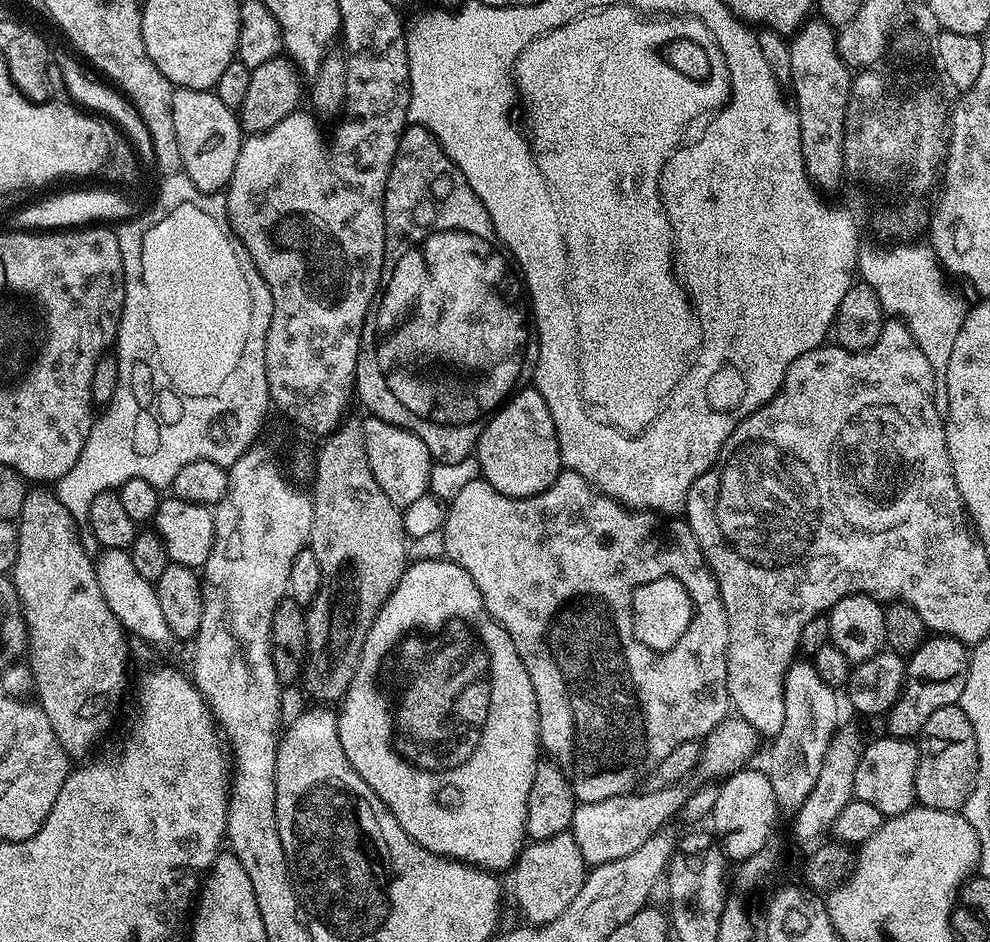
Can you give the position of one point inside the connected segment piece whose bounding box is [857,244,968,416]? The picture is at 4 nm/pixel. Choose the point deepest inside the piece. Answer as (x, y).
(910, 281)

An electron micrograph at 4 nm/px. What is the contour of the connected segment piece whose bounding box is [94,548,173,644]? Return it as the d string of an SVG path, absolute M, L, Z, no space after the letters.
M105 548L95 557L98 587L102 590L102 598L106 598L106 606L114 610L114 618L123 626L125 633L137 636L148 644L164 644L173 639L172 631L166 626L166 618L162 618L162 606L158 606L156 585L146 582L142 574L138 574L132 561L131 551L122 548Z

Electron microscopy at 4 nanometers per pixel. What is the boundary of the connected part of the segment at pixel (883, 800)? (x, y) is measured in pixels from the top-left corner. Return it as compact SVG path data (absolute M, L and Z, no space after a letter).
M887 734L881 736L881 740L869 739L865 743L862 758L858 758L858 770L854 770L852 795L862 802L870 802L874 810L887 818L910 810L917 803L916 775L920 745L912 738Z

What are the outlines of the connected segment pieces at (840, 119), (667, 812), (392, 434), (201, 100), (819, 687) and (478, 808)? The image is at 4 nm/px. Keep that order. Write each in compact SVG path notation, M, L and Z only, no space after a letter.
M805 20L791 37L788 49L792 75L790 91L796 95L794 107L800 123L804 169L814 189L821 193L832 192L846 180L844 120L848 116L848 99L852 96L853 73L842 62L836 50L836 32L825 20Z
M677 782L653 792L641 790L640 793L606 798L602 802L577 803L570 831L574 842L578 842L578 850L582 850L585 865L614 862L618 858L626 858L626 854L634 854L634 850L663 829L660 827L667 820L679 817L680 808L689 798L683 786L683 783Z
M369 415L367 419L363 421L362 427L370 470L378 486L382 486L382 494L386 494L386 498L390 498L390 502L394 502L397 508L408 508L410 502L418 502L418 498L429 491L434 465L432 456L414 433L402 430L390 422L382 422L377 416Z
M176 88L174 91L174 134L178 134L178 150L182 150L183 175L194 182L194 186L203 192L220 192L227 189L230 178L234 174L234 166L238 162L242 129L237 113L233 109L222 106L215 91L190 90Z
M793 662L788 667L784 679L786 718L782 722L782 730L778 730L778 734L771 737L772 749L768 752L772 759L770 775L774 798L781 813L795 814L802 802L806 802L806 794L814 790L814 782L818 782L826 746L830 746L838 727L836 719L840 716L840 708L836 705L836 696L837 689L831 688L818 676L812 662Z
M447 558L409 563L398 586L389 594L382 610L378 610L366 634L356 673L348 691L342 697L340 706L338 734L342 750L346 750L346 758L350 758L350 766L354 766L354 770L358 770L366 786L370 786L370 790L374 790L374 794L382 798L390 814L398 818L402 830L410 834L415 844L420 844L439 856L447 856L450 860L459 860L462 864L470 864L481 870L511 869L515 865L516 857L526 844L524 823L528 813L530 786L534 782L538 763L536 755L541 755L542 752L540 715L536 709L534 686L530 686L530 674L526 674L526 666L522 666L522 658L518 658L518 650L514 650L510 634L506 634L503 626L488 613L478 586L474 586L474 578L470 578L470 574L462 570L462 566Z

